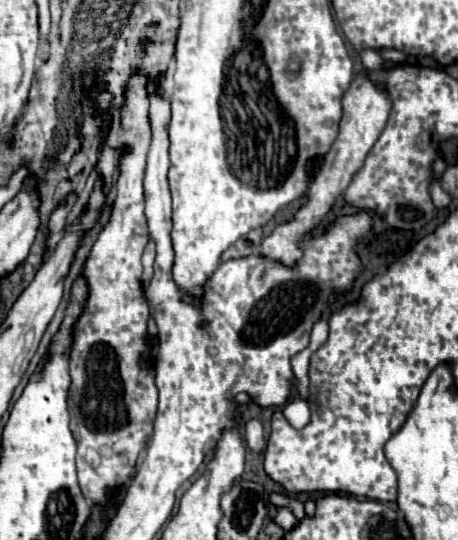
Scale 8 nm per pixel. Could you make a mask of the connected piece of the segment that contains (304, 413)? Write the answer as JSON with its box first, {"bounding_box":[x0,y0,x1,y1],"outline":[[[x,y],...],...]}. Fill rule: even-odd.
{"bounding_box":[285,397,309,429],"outline":[[[293,397],[289,399],[287,407],[285,407],[285,417],[293,417],[293,427],[301,429],[309,423],[309,405],[301,399],[301,397]]]}

